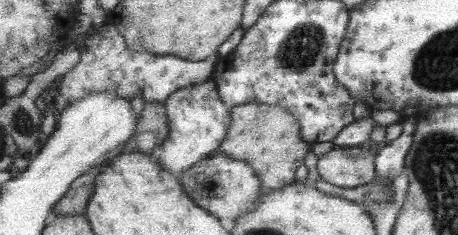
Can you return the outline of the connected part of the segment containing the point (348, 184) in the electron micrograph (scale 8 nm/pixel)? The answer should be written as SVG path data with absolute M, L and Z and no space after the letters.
M370 139L356 147L338 147L319 155L322 180L344 189L356 188L378 178L377 156L382 150Z

